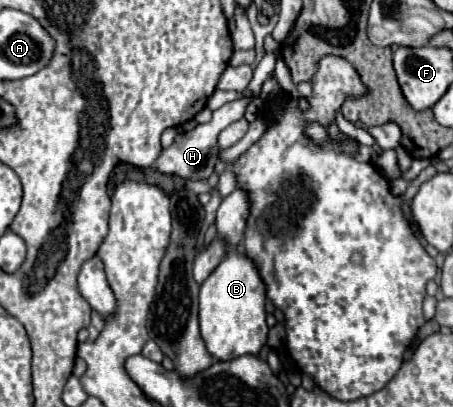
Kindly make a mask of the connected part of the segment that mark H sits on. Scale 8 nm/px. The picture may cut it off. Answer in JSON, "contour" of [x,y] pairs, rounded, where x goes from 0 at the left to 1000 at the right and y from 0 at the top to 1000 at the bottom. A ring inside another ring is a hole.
{"contour":[[[545,221],[545,226],[536,226],[536,236],[532,236],[528,246],[501,251],[497,260],[488,260],[483,270],[475,270],[466,300],[439,305],[439,310],[435,310],[430,319],[422,319],[422,324],[395,329],[395,334],[386,339],[382,359],[373,359],[373,364],[364,364],[364,369],[355,373],[355,383],[351,383],[347,398],[342,398],[342,413],[347,413],[351,423],[360,423],[360,428],[395,428],[395,432],[408,437],[408,442],[422,442],[422,437],[426,437],[426,442],[461,437],[461,428],[470,423],[475,398],[479,398],[479,334],[483,334],[483,324],[488,324],[497,310],[506,310],[510,300],[532,295],[532,290],[541,285],[545,260],[550,260],[558,246],[563,246],[563,236]]]}

